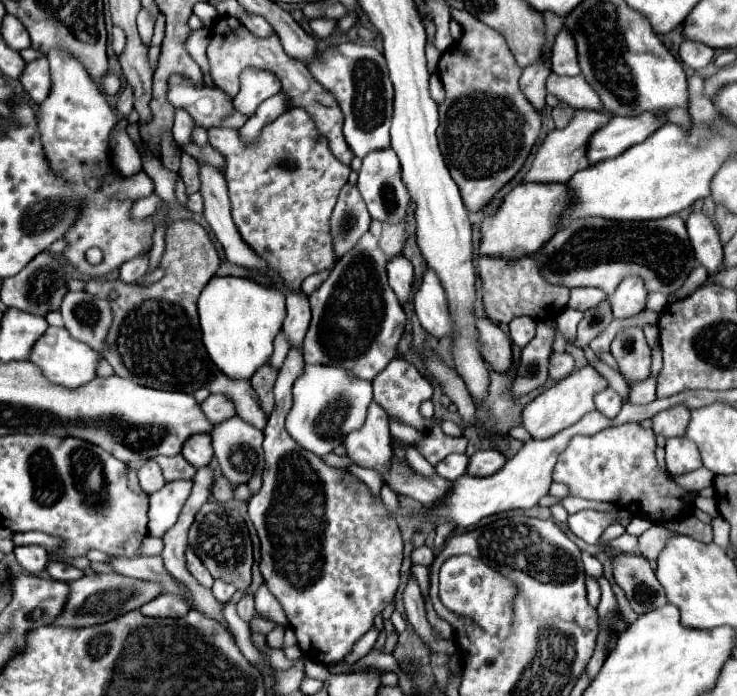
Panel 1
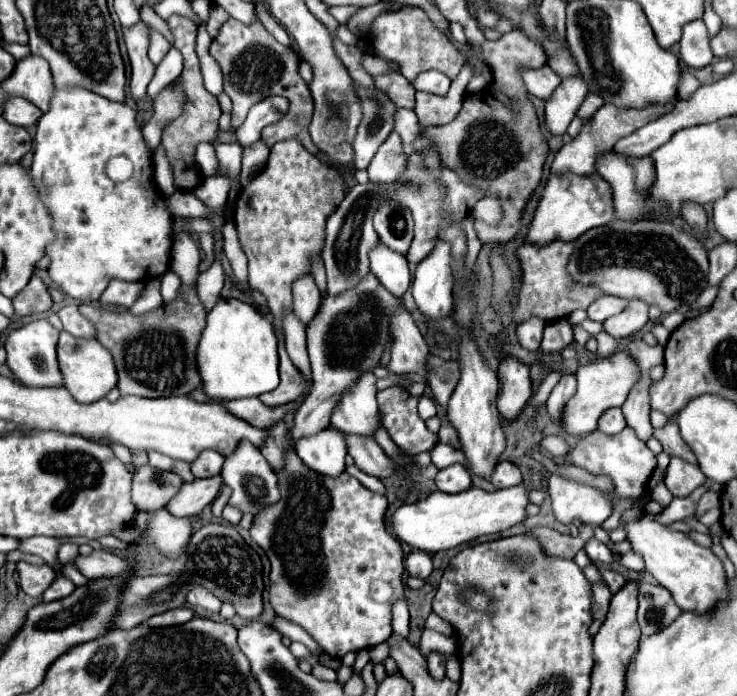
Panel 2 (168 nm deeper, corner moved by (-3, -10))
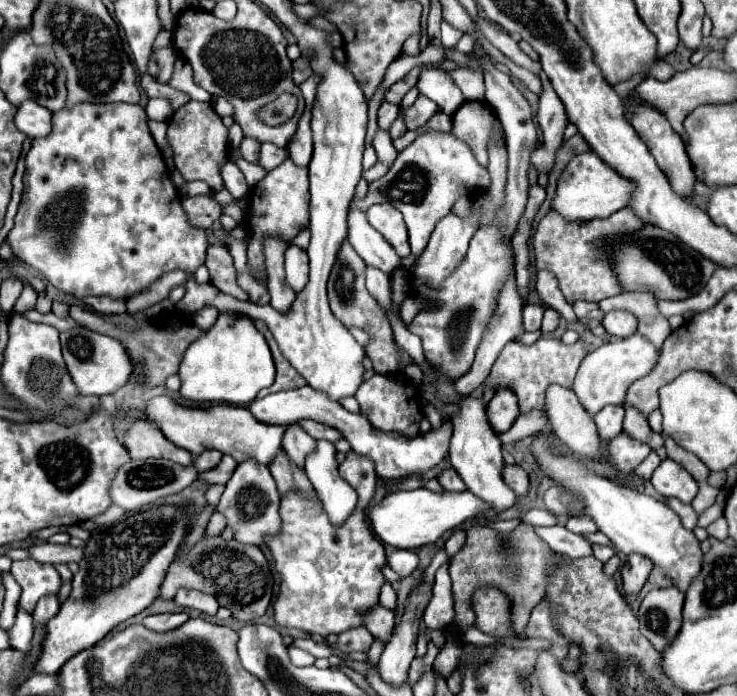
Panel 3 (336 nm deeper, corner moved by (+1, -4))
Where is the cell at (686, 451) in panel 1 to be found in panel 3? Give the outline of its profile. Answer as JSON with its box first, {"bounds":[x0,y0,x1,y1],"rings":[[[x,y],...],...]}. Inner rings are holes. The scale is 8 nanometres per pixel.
{"bounds":[650,459,698,503],"rings":[[[664,459],[650,481],[660,495],[668,499],[676,497],[682,503],[690,503],[692,497],[696,497],[698,493],[696,479],[692,479],[692,475],[672,459]]]}

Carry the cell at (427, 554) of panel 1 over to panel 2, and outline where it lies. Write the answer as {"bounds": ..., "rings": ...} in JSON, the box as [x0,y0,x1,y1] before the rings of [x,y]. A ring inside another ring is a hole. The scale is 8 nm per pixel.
{"bounds":[404,551,432,579],"rings":[[[412,551],[406,561],[404,561],[404,569],[408,571],[408,575],[412,577],[420,577],[420,579],[428,579],[428,575],[432,573],[432,559],[428,553],[424,551]]]}

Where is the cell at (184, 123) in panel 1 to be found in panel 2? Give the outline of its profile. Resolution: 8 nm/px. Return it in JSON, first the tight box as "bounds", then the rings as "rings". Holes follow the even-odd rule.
{"bounds":[196,143,220,177],"rings":[[[210,143],[198,145],[196,163],[200,165],[200,169],[202,169],[202,173],[204,173],[206,177],[216,175],[218,169],[220,169],[220,165],[218,165],[218,159],[216,159],[216,153],[214,153],[214,145],[210,145]]]}

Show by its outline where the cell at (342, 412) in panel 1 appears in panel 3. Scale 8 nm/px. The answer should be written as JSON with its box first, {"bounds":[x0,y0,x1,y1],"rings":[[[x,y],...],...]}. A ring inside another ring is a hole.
{"bounds":[306,441,356,525],"rings":[[[316,441],[316,449],[306,457],[306,475],[312,481],[324,509],[334,525],[342,525],[356,507],[356,491],[340,479],[336,447],[328,441]]]}

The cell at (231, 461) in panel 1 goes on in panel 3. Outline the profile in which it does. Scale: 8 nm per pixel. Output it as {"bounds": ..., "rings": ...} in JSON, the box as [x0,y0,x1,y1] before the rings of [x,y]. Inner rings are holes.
{"bounds":[218,457,280,547],"rings":[[[248,457],[246,461],[238,463],[236,471],[232,473],[232,479],[226,483],[226,491],[220,499],[218,511],[224,513],[224,517],[228,519],[228,527],[234,529],[234,539],[260,547],[264,543],[264,535],[276,535],[280,531],[278,503],[280,493],[268,467]]]}

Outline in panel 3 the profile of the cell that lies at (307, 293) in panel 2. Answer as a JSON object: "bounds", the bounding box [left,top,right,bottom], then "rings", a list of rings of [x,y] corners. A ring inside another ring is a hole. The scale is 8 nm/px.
{"bounds":[286,245,308,293],"rings":[[[290,245],[286,249],[286,283],[294,293],[300,293],[304,285],[308,283],[308,255],[304,249],[298,249],[296,245]]]}

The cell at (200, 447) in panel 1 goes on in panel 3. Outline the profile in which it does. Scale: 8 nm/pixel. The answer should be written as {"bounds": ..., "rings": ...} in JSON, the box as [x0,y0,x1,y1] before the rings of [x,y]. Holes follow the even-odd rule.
{"bounds":[194,451,222,473],"rings":[[[204,451],[204,453],[194,457],[194,467],[196,467],[198,473],[202,473],[202,471],[208,471],[208,469],[216,467],[220,463],[220,459],[222,459],[220,451]]]}

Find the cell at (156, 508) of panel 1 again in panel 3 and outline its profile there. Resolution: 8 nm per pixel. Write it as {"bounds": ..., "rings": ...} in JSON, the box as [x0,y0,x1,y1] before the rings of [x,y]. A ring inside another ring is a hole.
{"bounds":[198,455,238,485],"rings":[[[224,455],[222,461],[220,461],[214,469],[204,471],[204,473],[198,473],[198,479],[204,481],[204,483],[208,483],[208,485],[212,485],[212,483],[224,485],[224,483],[228,481],[228,477],[232,475],[232,469],[236,469],[236,465],[238,465],[238,463],[236,463],[230,455]]]}

